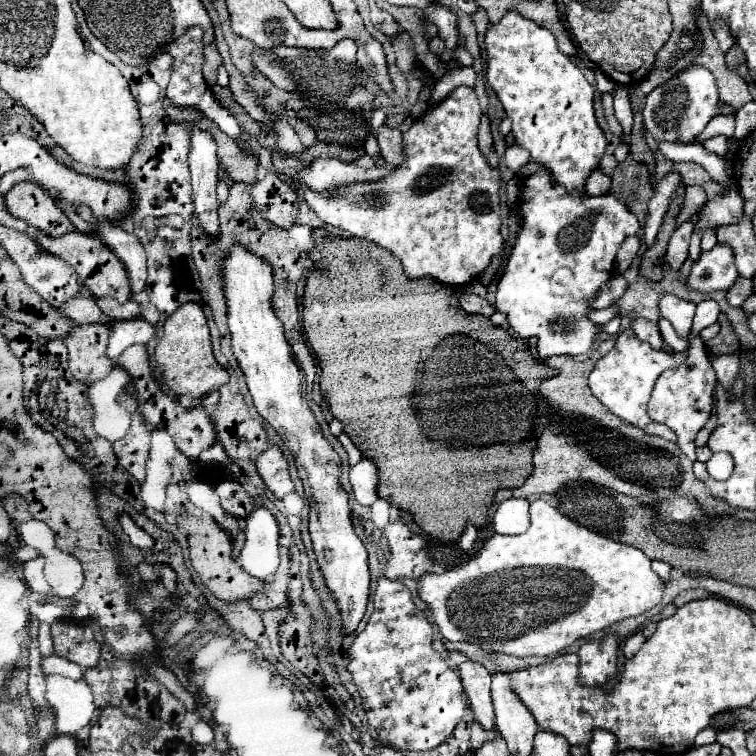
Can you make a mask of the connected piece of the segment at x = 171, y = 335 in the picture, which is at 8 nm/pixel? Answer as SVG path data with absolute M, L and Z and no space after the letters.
M195 302L183 304L165 320L163 336L155 346L153 360L155 360L155 368L161 372L163 384L175 396L191 394L195 400L199 400L205 394L219 390L219 386L229 382L227 370L215 360L211 352L211 336L209 336L207 320L201 306Z

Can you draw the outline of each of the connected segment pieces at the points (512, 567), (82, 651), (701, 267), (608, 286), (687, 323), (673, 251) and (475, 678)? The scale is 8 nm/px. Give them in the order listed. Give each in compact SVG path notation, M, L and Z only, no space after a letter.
M545 500L531 502L531 526L527 532L517 536L493 534L467 562L443 572L425 572L417 582L419 598L429 606L433 622L447 640L467 640L479 644L485 652L513 656L559 654L581 638L655 608L665 590L661 578L651 570L651 560L639 548L573 522Z
M55 620L51 624L51 636L53 636L53 648L57 656L65 656L67 660L83 668L97 666L101 644L91 634L85 634L83 624Z
M717 244L709 252L701 252L699 262L691 268L689 284L695 290L729 290L739 278L735 268L735 254L729 244Z
M615 274L609 282L605 282L601 286L601 292L597 292L597 300L593 300L591 306L593 308L607 308L607 306L615 304L623 296L623 292L627 290L625 284L627 284L625 278L621 274Z
M665 294L665 296L661 296L659 308L661 308L663 318L667 318L673 324L673 328L677 328L677 334L687 338L687 334L691 330L693 314L695 314L695 304L687 302L687 300L679 300L677 296Z
M683 222L671 236L669 240L669 248L667 248L667 264L673 270L679 270L683 266L683 262L687 260L687 250L689 250L689 240L693 234L693 224L691 222Z
M467 660L459 666L459 676L463 682L463 690L469 698L469 706L477 718L477 722L485 730L493 730L493 702L491 702L491 674L479 662Z

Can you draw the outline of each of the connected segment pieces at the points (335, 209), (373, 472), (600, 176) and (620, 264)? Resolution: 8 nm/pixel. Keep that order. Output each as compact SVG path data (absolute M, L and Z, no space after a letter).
M459 86L455 88L443 102L439 102L437 106L429 108L421 118L415 120L415 124L403 134L403 164L399 166L393 166L393 170L377 180L377 182L353 182L353 184L347 184L347 186L337 186L333 192L315 192L307 186L301 186L301 194L305 198L305 202L309 204L309 208L329 226L345 232L345 238L363 238L363 240L369 240L385 250L389 250L393 256L397 256L403 266L405 266L405 274L411 276L411 278L421 278L421 276L431 276L435 280L439 280L441 284L447 284L447 286L465 286L469 284L473 278L477 278L491 262L493 256L497 256L501 250L503 250L503 236L501 236L501 210L499 210L499 190L501 190L501 172L497 166L489 166L489 162L485 160L485 156L481 154L479 146L477 146L477 128L479 128L479 118L481 118L481 106L479 106L479 100L475 96L475 92L467 86Z
M361 460L349 472L349 482L355 494L355 500L361 506L371 506L377 500L377 466L371 460Z
M595 170L589 174L589 180L585 182L585 190L589 192L589 196L601 196L605 192L609 192L611 188L611 178L605 176L601 170Z
M631 236L621 244L621 248L617 252L617 260L615 260L615 266L617 266L619 272L625 272L631 266L631 262L633 262L635 254L639 252L639 248L641 248L641 242L639 242L637 236Z

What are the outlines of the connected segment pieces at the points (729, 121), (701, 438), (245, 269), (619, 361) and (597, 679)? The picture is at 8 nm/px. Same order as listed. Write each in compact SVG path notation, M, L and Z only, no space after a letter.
M715 116L709 126L707 126L707 132L709 136L715 136L715 134L725 134L727 138L733 138L733 130L735 130L735 116Z
M713 398L713 412L711 412L711 416L705 426L697 433L695 444L696 447L701 447L706 445L711 433L714 431L716 427L716 400Z
M235 246L225 258L225 298L229 308L229 330L233 354L245 374L247 388L257 412L277 430L285 448L295 458L297 474L309 500L309 532L321 576L333 594L343 620L343 636L351 636L361 622L369 598L367 550L351 524L349 494L339 484L341 460L323 438L321 428L305 400L305 376L283 334L283 324L271 308L273 268L243 246Z
M623 330L615 340L613 350L607 356L603 356L595 364L593 372L589 374L589 388L621 420L645 430L647 434L653 434L653 436L675 442L677 436L673 434L671 428L665 428L663 424L655 424L647 416L647 400L649 400L653 384L661 376L661 372L665 372L669 368L677 368L686 359L686 356L685 352L679 354L679 352L653 350L647 342L637 340L633 330Z
M609 634L601 640L585 642L577 652L581 658L581 664L579 664L581 684L603 686L615 674L617 650L619 650L619 642L615 634Z

